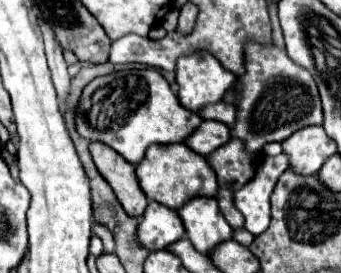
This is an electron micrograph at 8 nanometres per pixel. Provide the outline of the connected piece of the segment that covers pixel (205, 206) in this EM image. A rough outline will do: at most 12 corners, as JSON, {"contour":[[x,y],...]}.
{"contour":[[190,198],[180,210],[186,238],[208,254],[232,228],[218,202]]}

